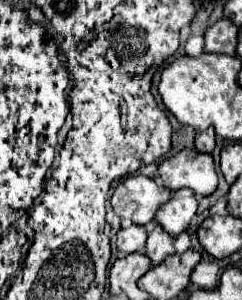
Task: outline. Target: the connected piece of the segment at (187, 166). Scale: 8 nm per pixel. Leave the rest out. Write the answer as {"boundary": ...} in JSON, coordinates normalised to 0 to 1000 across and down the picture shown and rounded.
{"boundary":[[[760,497],[719,523],[678,530],[653,557],[653,577],[678,603],[678,623],[702,637],[777,623],[818,657],[851,657],[901,623],[876,517],[826,510],[810,497]]]}

